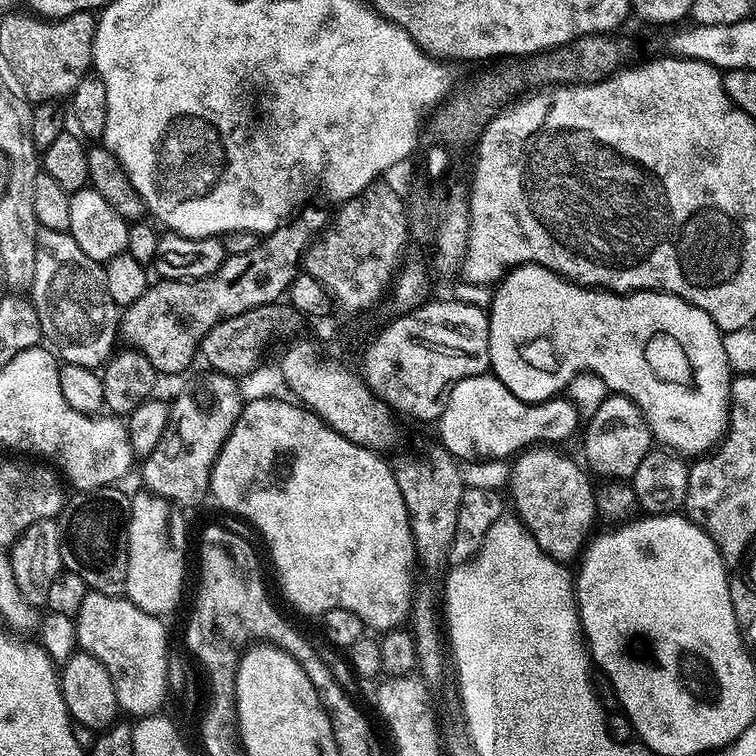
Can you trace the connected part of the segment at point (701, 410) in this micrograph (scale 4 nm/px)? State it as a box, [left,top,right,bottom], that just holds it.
[488,264,734,458]

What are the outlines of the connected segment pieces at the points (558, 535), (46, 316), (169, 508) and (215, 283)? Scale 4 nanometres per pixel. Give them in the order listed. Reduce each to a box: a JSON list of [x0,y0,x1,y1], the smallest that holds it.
[[506,446,597,562],[30,231,118,369],[123,490,188,618],[122,216,316,376]]

